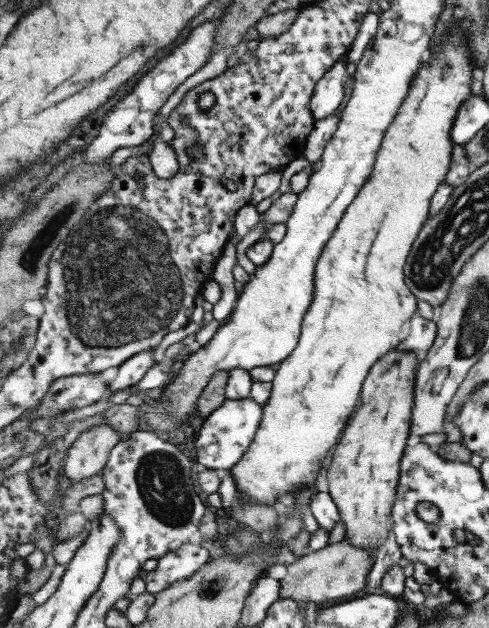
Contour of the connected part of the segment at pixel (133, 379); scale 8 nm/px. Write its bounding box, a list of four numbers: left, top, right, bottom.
[111,350,157,392]

